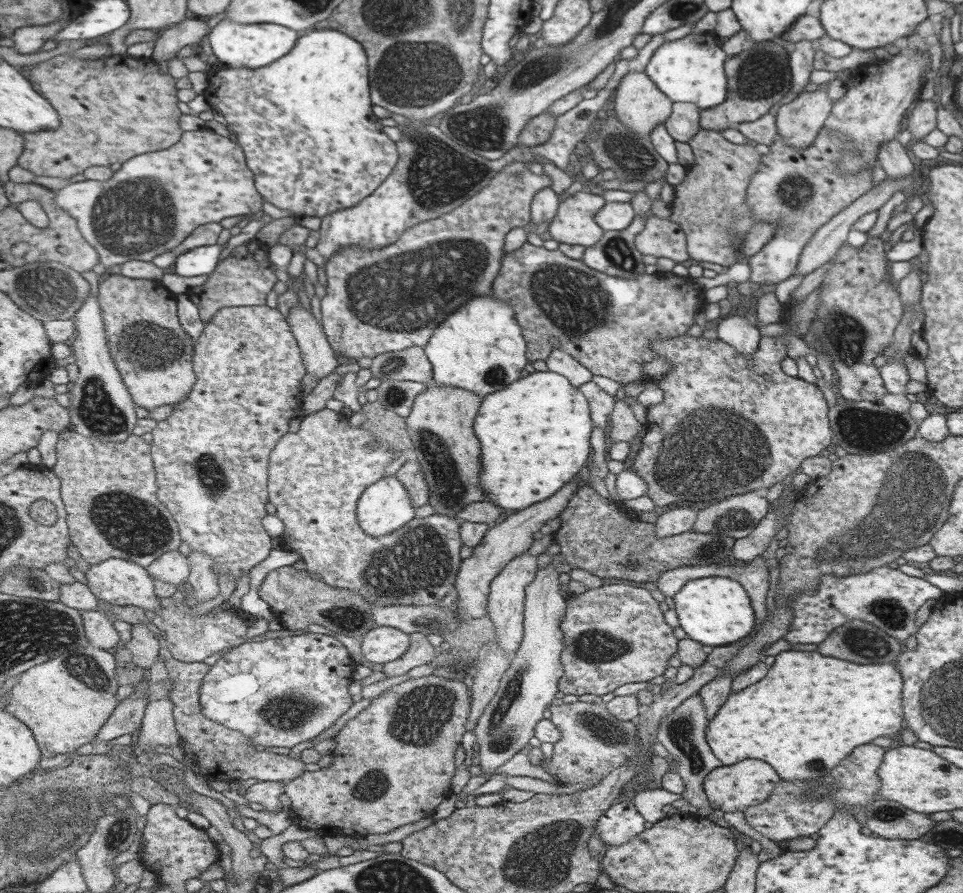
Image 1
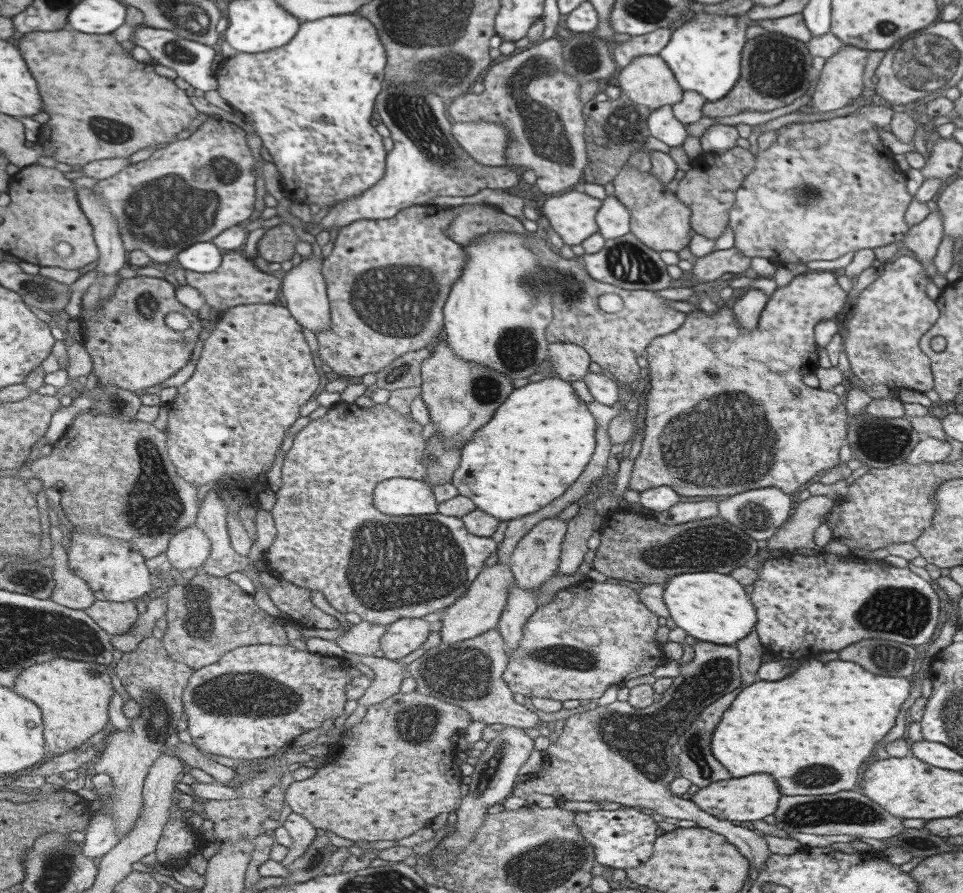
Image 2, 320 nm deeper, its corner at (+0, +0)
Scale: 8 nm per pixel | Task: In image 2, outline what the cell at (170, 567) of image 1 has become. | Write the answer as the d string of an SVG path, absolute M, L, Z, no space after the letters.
M191 525L174 534L166 553L173 568L179 571L200 570L201 564L205 564L211 554L211 542L205 530Z

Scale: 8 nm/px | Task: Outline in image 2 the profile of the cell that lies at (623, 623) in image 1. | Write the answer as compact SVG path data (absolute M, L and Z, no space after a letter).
M592 581L558 590L551 600L525 621L521 644L502 672L512 693L559 702L598 699L607 686L637 676L637 648L647 648L649 658L663 656L661 644L655 648L653 640L658 616L647 610L635 590Z

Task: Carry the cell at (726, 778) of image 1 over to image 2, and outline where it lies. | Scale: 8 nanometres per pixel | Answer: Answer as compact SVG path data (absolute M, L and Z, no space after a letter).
M753 774L751 778L728 778L708 784L697 790L690 801L694 802L701 811L715 818L724 821L751 822L773 814L778 809L780 796L781 792L769 774Z

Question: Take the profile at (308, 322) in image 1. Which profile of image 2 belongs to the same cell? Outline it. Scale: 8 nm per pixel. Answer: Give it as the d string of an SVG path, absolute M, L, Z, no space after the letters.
M312 254L287 272L281 281L283 297L285 297L287 303L286 308L293 314L293 318L297 322L315 335L319 332L329 332L332 322L327 282L325 282L325 276L323 276L324 261L323 257L317 258L315 254Z

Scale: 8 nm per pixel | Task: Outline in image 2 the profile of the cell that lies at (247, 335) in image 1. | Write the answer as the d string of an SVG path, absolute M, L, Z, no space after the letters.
M239 303L230 307L217 321L215 329L204 342L204 349L200 354L194 375L177 388L177 395L169 408L169 424L165 432L168 434L170 457L178 468L179 474L183 474L183 478L186 478L187 482L195 483L197 486L207 486L217 480L245 480L245 478L257 478L258 474L265 474L269 468L273 468L273 464L277 460L277 452L279 452L285 436L290 434L289 428L300 417L301 406L307 404L321 386L320 375L313 362L313 356L311 356L311 348L303 336L303 327L285 306L275 306L272 303L248 305Z

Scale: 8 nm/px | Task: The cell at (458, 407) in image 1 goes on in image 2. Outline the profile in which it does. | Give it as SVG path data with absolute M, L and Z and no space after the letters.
M440 342L436 346L435 352L427 360L422 362L422 379L423 389L422 398L429 408L431 414L431 422L437 425L437 430L443 438L446 448L461 449L469 444L474 437L474 432L481 425L485 425L487 420L491 418L491 414L495 412L495 408L509 396L509 392L513 390L513 384L509 378L505 378L503 374L497 374L496 370L490 369L488 366L480 365L479 363L468 361L463 357L457 356L455 350L449 346L449 342Z

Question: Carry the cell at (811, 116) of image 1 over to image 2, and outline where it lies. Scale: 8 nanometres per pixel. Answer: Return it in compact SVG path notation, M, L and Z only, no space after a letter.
M844 45L835 54L828 56L819 72L819 81L813 89L810 102L813 103L813 110L809 112L831 112L837 108L843 108L849 100L857 98L863 90L863 68L865 68L867 51L853 45Z

